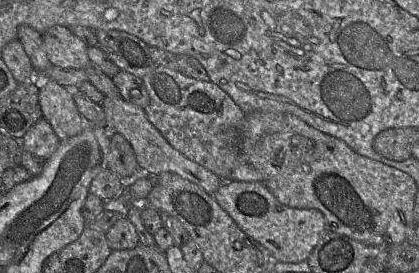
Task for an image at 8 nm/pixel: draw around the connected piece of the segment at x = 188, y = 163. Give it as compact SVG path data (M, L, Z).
M121 96L105 97L100 105L106 116L107 128L111 132L123 135L131 144L142 172L148 173L149 176L158 176L161 173L178 174L182 178L201 187L210 195L213 195L222 185L223 181L216 174L174 149L160 131L149 121L142 107L127 102Z

